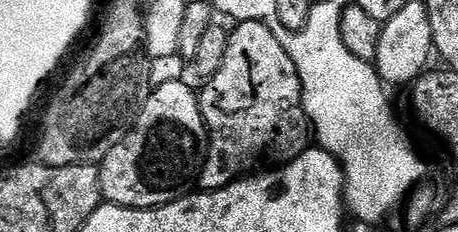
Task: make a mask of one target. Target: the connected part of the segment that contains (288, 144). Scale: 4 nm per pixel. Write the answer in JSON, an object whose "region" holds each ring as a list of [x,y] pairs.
{"region":[[[257,20],[240,21],[234,28],[237,29],[229,32],[227,58],[223,58],[223,66],[208,77],[206,84],[209,85],[199,92],[205,125],[209,127],[209,159],[199,177],[200,187],[205,190],[223,188],[234,178],[266,166],[289,164],[311,144],[311,125],[305,114],[301,79],[295,62],[291,62],[291,54],[287,54],[283,42],[279,42],[277,32]]]}

